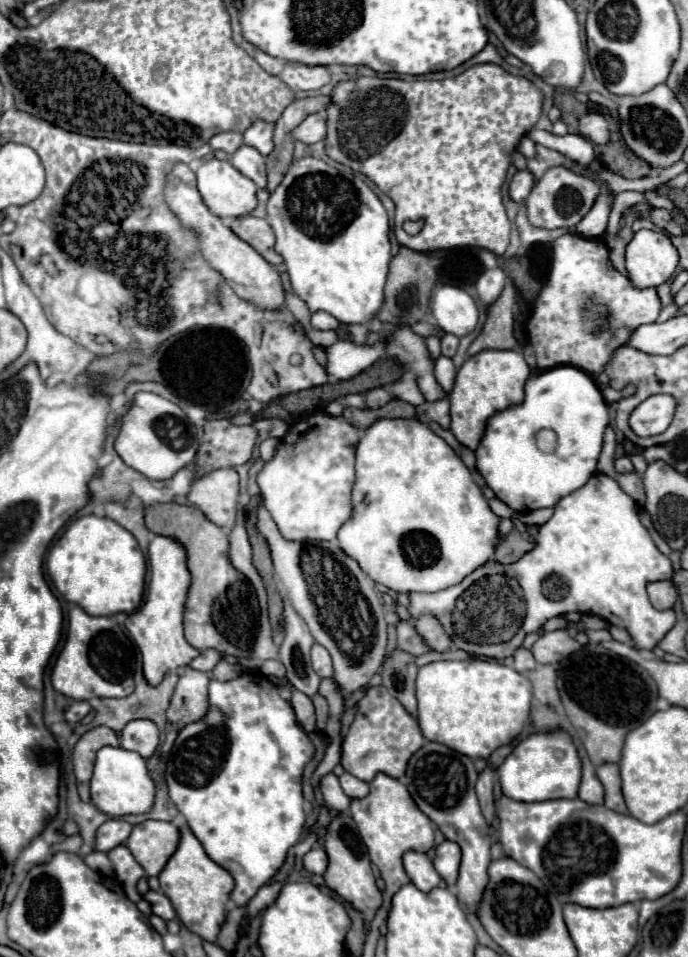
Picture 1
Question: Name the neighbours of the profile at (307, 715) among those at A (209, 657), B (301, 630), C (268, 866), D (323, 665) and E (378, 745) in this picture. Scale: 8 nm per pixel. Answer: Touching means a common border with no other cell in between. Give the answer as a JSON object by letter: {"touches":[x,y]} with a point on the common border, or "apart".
{"A":"apart","B":{"touches":[300,691]},"C":{"touches":[295,718]},"D":"apart","E":"apart"}

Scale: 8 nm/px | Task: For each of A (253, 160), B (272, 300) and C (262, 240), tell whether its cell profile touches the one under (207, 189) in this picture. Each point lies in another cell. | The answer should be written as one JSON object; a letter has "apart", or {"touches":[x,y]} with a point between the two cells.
{"A":{"touches":[242,172]},"B":{"touches":[209,208]},"C":{"touches":[238,216]}}

